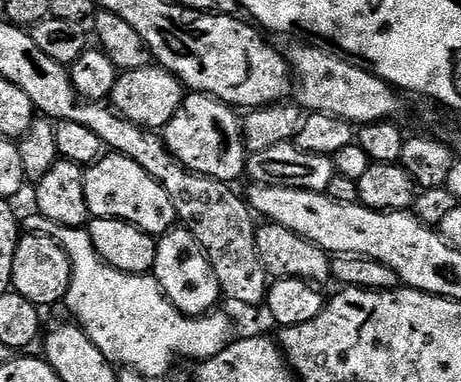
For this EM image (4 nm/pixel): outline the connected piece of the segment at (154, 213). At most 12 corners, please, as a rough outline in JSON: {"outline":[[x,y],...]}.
{"outline":[[110,153],[85,170],[87,208],[160,236],[178,221],[135,160]]}

